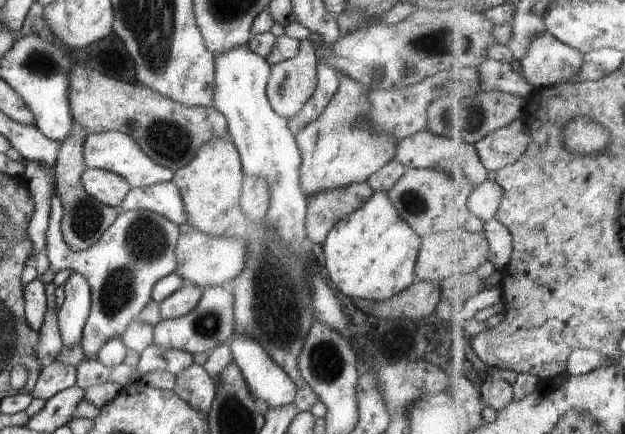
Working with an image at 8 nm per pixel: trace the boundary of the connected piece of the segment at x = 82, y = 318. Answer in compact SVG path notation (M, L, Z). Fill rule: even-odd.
M73 271L62 285L65 296L56 310L61 348L78 344L90 307L89 285L78 272Z

